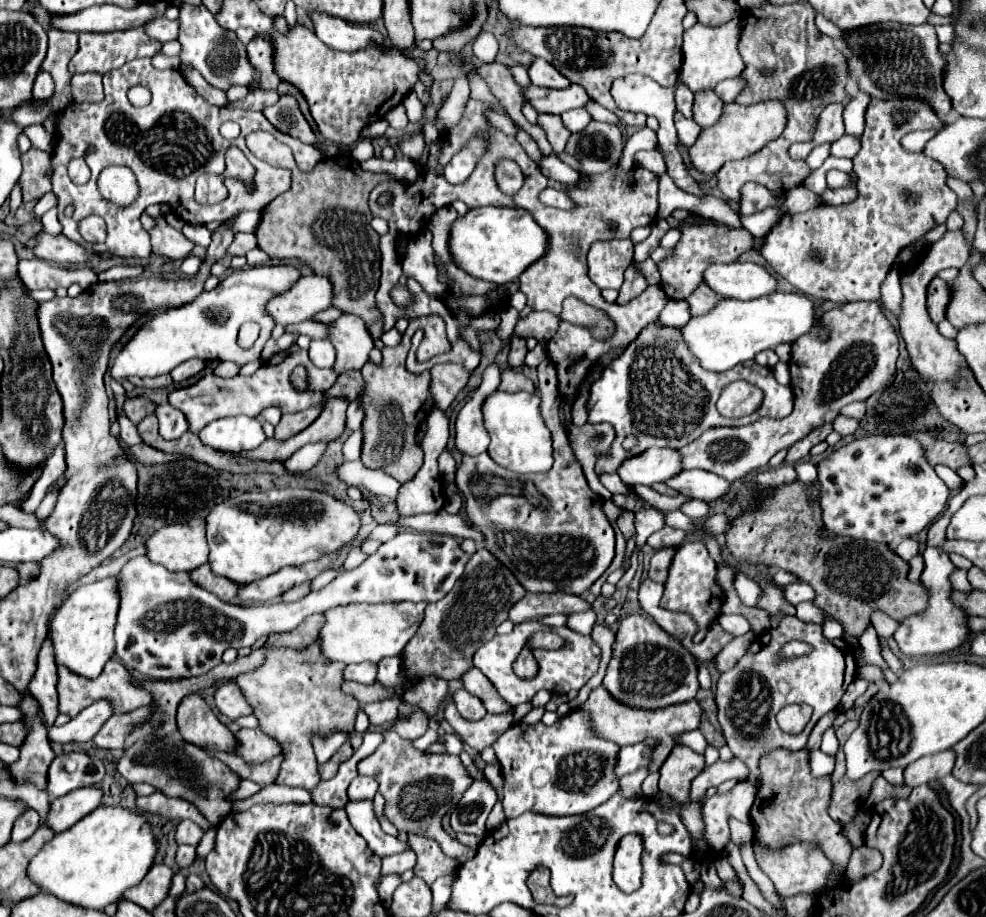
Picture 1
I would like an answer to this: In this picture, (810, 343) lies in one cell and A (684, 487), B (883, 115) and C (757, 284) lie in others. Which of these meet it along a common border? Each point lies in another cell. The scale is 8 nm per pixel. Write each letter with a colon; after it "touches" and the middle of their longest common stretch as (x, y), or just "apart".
A: touches (709, 472)
B: touches (859, 300)
C: apart

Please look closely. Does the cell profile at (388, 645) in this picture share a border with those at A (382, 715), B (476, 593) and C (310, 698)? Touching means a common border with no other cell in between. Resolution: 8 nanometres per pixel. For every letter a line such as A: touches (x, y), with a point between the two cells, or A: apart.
A: apart
B: touches (416, 630)
C: touches (326, 656)

